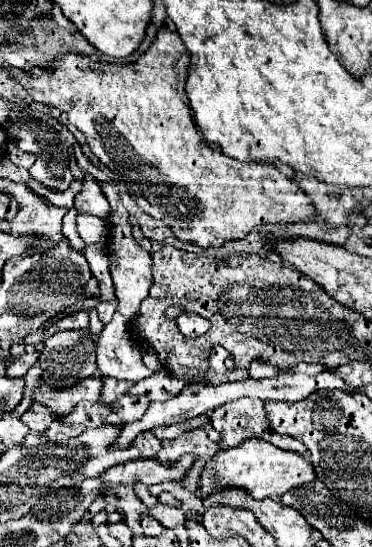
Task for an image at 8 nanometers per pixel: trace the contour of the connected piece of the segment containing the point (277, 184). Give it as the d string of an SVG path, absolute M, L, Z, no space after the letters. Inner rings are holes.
M168 28L158 30L154 44L144 52L136 62L130 64L106 64L94 62L82 54L66 54L62 60L54 62L52 70L32 70L26 72L24 88L30 96L40 102L54 106L68 114L70 124L74 124L84 136L94 152L94 156L114 170L166 170L168 178L160 184L152 186L148 194L148 202L154 202L160 208L162 222L172 230L174 238L182 242L198 244L200 248L220 248L230 240L246 238L256 226L262 224L296 224L308 222L318 212L306 192L278 168L268 164L248 164L226 158L218 146L210 146L202 136L198 136L198 128L192 120L192 110L188 106L188 98L184 92L184 84L188 78L190 52L178 34Z

